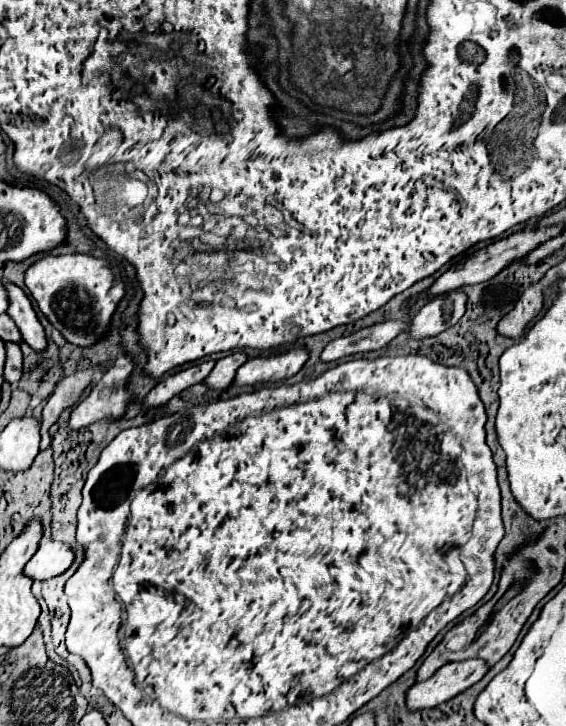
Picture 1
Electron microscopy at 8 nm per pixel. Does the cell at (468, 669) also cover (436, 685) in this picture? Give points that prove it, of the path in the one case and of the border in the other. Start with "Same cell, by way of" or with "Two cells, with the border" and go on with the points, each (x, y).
Same cell, by way of (445, 679)

